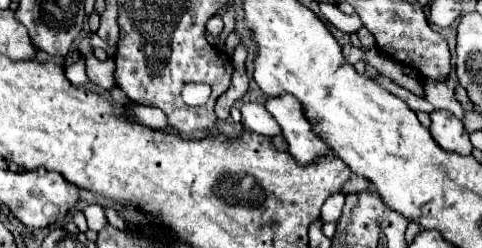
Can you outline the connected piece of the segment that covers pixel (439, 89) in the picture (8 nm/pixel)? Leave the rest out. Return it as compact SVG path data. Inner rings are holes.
M426 80L426 82L422 82L422 88L424 88L424 98L426 98L434 108L444 108L444 110L450 110L452 114L456 114L460 120L464 118L464 108L462 108L462 104L456 100L454 90L448 88L446 80L444 80L444 82Z

